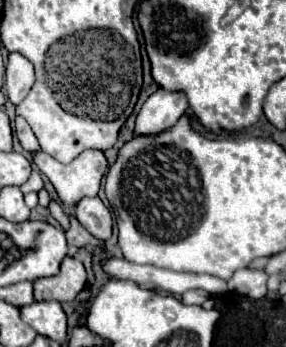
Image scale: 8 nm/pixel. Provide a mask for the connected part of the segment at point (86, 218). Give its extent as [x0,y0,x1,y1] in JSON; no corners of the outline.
[75,197,113,241]

